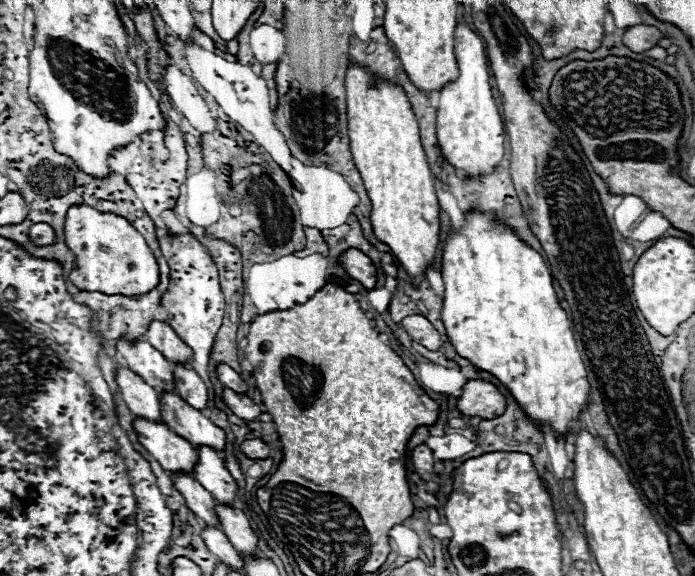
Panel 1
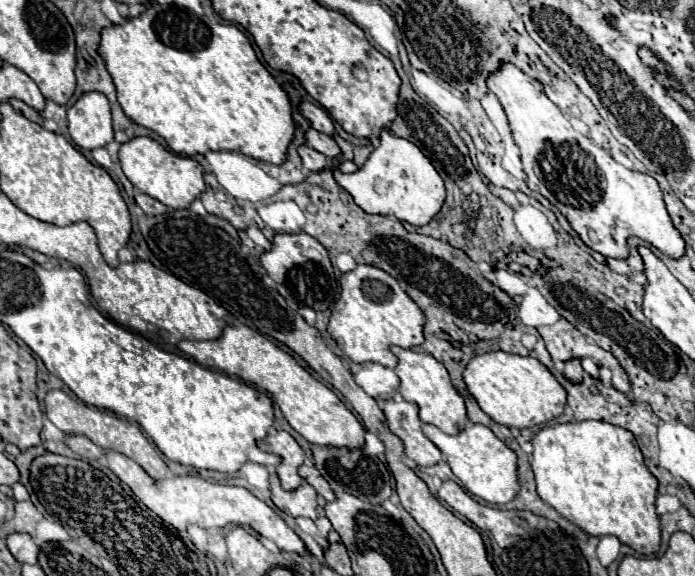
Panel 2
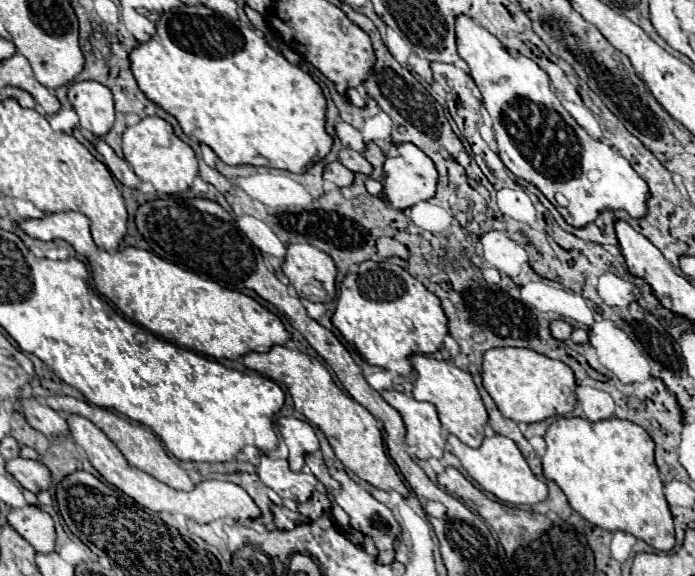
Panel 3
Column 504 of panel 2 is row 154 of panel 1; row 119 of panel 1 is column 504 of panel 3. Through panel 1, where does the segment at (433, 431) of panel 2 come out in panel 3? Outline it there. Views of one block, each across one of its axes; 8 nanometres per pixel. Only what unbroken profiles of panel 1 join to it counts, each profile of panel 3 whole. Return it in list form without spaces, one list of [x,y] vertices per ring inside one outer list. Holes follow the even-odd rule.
[[[450,434],[448,448],[454,456],[458,456],[458,460],[462,462],[466,472],[480,484],[480,488],[486,492],[492,492],[498,500],[518,504],[518,506],[520,504],[538,504],[538,502],[546,500],[546,484],[534,476],[534,472],[530,470],[528,462],[524,460],[524,456],[514,440],[496,434],[496,436],[486,438],[480,448],[470,448],[470,446],[462,444],[456,436]]]

